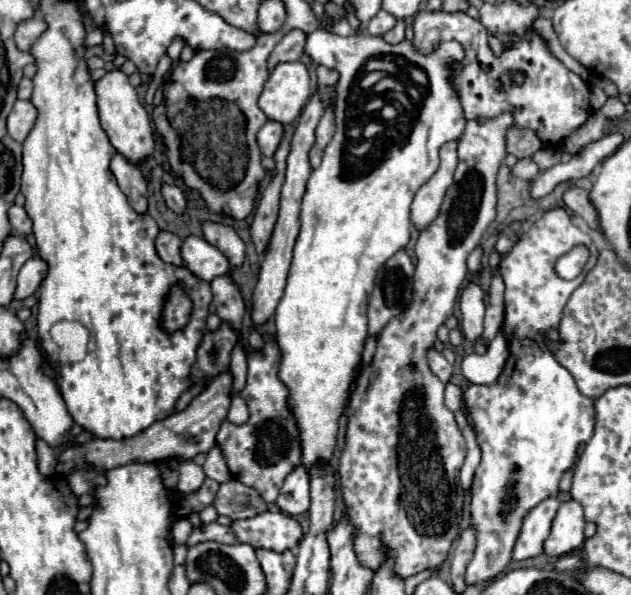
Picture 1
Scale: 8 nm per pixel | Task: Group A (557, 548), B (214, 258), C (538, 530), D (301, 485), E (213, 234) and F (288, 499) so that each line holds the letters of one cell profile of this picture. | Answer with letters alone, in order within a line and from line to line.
A
B
C
D F
E

